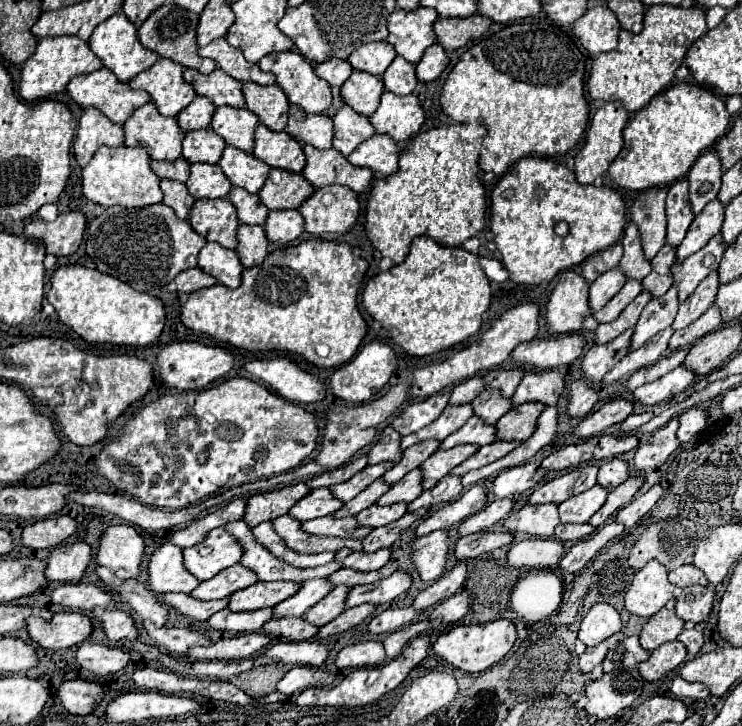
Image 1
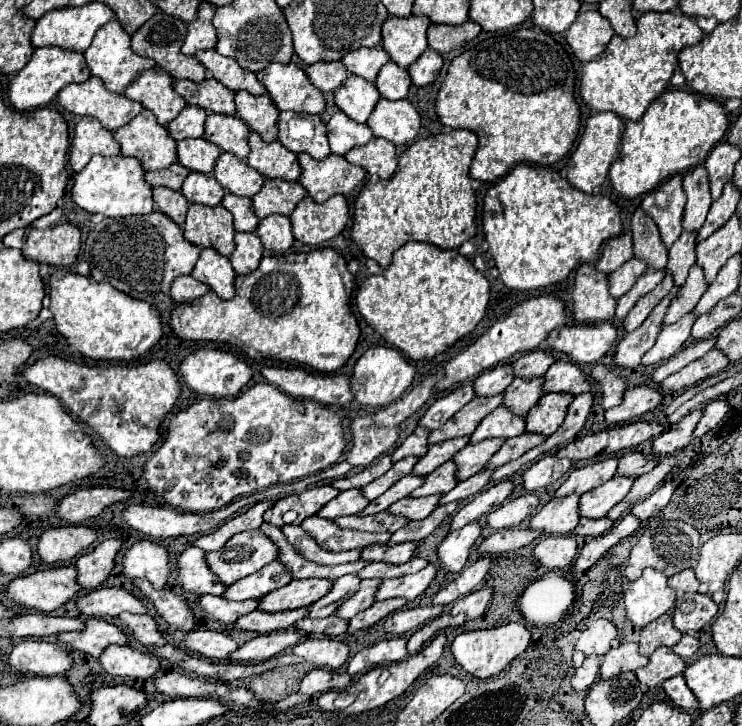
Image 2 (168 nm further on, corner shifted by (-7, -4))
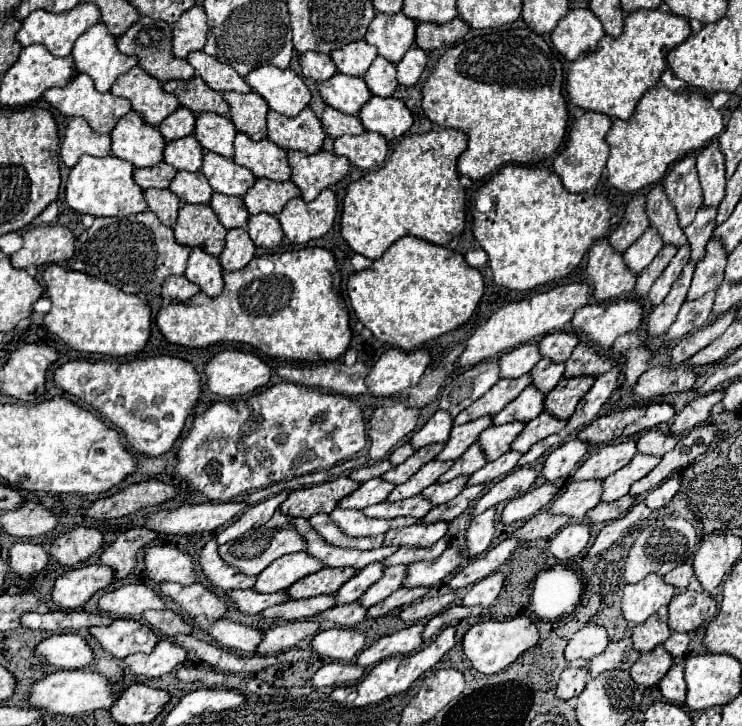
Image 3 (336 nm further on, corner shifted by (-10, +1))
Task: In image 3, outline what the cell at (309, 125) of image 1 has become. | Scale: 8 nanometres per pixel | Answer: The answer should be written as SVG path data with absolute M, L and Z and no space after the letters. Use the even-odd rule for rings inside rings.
M304 109L296 117L268 113L268 139L280 147L294 151L300 149L308 155L318 153L324 143L324 129L312 109Z

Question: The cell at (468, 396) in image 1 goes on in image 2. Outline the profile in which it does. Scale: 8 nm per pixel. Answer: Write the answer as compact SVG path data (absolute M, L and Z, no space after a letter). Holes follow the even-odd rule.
M511 364L495 366L487 372L483 372L475 380L475 392L477 392L477 396L493 396L493 394L505 392L505 388L513 382L513 378L515 378L515 374L513 374Z

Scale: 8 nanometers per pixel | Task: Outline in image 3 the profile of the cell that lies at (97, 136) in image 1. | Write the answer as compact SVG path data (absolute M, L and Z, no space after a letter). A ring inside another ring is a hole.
M72 119L66 127L62 145L60 145L60 157L68 167L74 167L78 159L88 153L94 157L106 157L110 155L110 135L100 135L88 127L86 119Z

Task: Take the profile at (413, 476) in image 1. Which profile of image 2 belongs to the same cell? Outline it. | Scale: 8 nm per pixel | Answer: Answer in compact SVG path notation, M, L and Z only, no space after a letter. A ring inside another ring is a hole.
M449 460L435 472L431 472L425 478L425 484L421 488L417 488L411 496L421 498L421 496L429 496L429 494L445 494L451 488L455 488L457 482L459 482L457 480L457 464L453 460Z

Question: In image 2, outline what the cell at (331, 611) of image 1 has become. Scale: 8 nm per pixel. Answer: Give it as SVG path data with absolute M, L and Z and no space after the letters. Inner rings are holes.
M381 578L363 580L359 592L341 604L341 608L337 610L337 616L343 616L343 620L351 620L361 610L367 610L375 602L375 592L379 584L381 584Z

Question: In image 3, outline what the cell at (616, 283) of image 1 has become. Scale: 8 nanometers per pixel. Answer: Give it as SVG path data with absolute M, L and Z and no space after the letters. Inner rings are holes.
M646 229L644 235L626 249L624 253L624 263L628 265L628 269L636 275L640 271L644 271L652 259L658 255L658 251L664 247L662 239L658 237L656 229Z

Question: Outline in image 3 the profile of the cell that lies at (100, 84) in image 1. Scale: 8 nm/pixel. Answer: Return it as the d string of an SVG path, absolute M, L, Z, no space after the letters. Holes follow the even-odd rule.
M76 75L76 77L72 79L72 83L68 83L66 87L54 87L54 89L46 91L46 93L44 93L44 99L46 99L52 107L56 107L62 115L84 117L84 119L90 123L90 127L92 127L94 131L98 131L98 133L110 133L112 127L116 127L116 123L118 123L128 111L132 111L132 105L130 105L126 99L116 97L116 95L112 95L112 93L100 93L100 91L96 91L96 87L94 87L94 83L92 83L92 79L90 79L88 75Z

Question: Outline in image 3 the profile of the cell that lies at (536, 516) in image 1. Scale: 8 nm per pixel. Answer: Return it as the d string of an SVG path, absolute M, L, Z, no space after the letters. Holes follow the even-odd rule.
M568 481L564 493L548 507L550 515L568 515L572 521L582 521L586 511L600 503L602 481Z

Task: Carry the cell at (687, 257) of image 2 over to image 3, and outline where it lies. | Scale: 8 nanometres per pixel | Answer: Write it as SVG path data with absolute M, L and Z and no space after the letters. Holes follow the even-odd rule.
M702 207L698 209L694 221L684 229L690 245L690 261L698 263L704 257L704 247L712 237L712 229L716 227L716 209L714 207Z

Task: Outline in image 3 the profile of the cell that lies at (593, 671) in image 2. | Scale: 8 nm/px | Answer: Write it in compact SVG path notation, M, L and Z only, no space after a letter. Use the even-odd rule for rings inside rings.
M568 667L568 669L564 669L564 673L560 675L560 681L558 681L558 687L556 687L556 695L560 699L576 697L588 681L588 673L590 673L588 667L580 667L580 669Z

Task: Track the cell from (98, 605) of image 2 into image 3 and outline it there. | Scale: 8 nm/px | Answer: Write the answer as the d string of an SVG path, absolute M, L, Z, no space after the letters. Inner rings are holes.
M122 585L114 591L104 593L98 599L98 609L106 611L110 615L118 615L118 617L132 617L138 619L146 609L164 609L164 601L160 599L160 595L144 585Z

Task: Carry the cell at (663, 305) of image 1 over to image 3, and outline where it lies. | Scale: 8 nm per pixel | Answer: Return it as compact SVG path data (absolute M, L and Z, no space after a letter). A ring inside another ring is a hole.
M710 239L706 245L704 259L696 265L692 285L688 291L686 301L698 299L708 291L716 291L724 279L724 267L726 267L726 255L724 245L720 245L716 239Z

